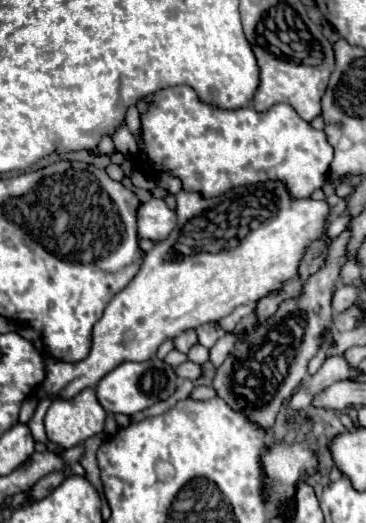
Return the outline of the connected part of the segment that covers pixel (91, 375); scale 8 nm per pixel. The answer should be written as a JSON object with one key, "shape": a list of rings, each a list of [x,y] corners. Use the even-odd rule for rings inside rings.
{"shape":[[[262,182],[250,184],[226,192],[226,196],[206,200],[200,192],[180,192],[176,194],[176,214],[178,224],[170,236],[158,242],[144,258],[134,280],[116,294],[104,310],[104,316],[96,322],[92,334],[92,350],[86,360],[68,364],[52,358],[48,347],[43,344],[46,380],[40,386],[42,396],[52,394],[54,398],[72,398],[84,388],[96,386],[106,372],[114,370],[118,364],[134,360],[148,360],[166,338],[176,338],[186,330],[194,330],[208,322],[218,322],[228,316],[240,304],[256,304],[264,296],[270,296],[282,288],[282,284],[298,274],[298,264],[310,246],[310,242],[322,238],[330,204],[326,200],[294,198],[282,182]]]}

